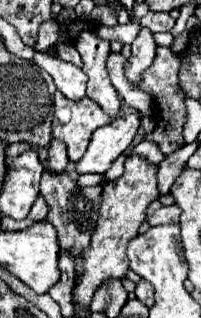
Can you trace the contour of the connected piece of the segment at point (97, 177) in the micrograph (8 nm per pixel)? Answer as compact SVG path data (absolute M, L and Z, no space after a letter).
M83 174L77 178L77 188L87 188L87 186L101 186L103 184L103 174Z

